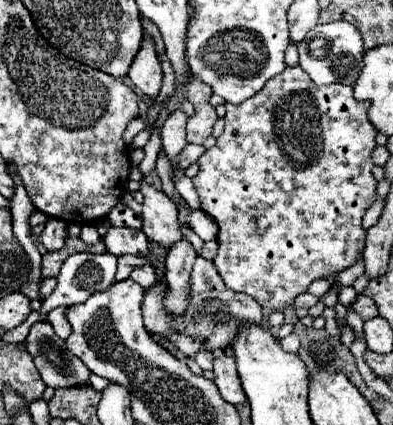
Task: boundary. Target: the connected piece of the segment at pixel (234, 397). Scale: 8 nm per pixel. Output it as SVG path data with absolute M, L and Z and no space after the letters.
M223 354L219 358L215 358L213 362L213 372L215 372L215 386L217 390L223 394L223 400L231 402L233 406L237 404L245 404L245 392L241 388L239 382L239 374L237 374L237 364L235 358L229 354Z

